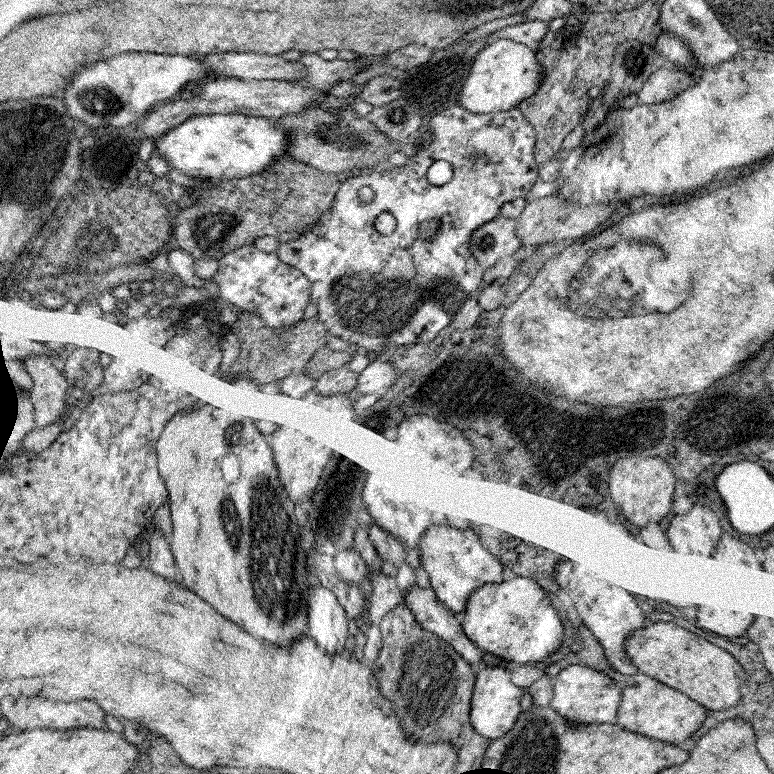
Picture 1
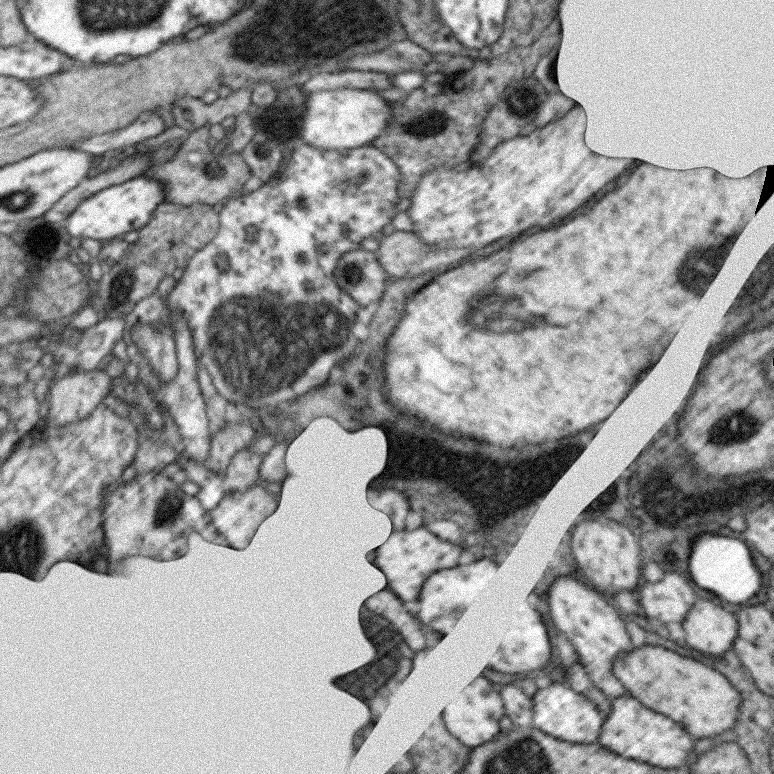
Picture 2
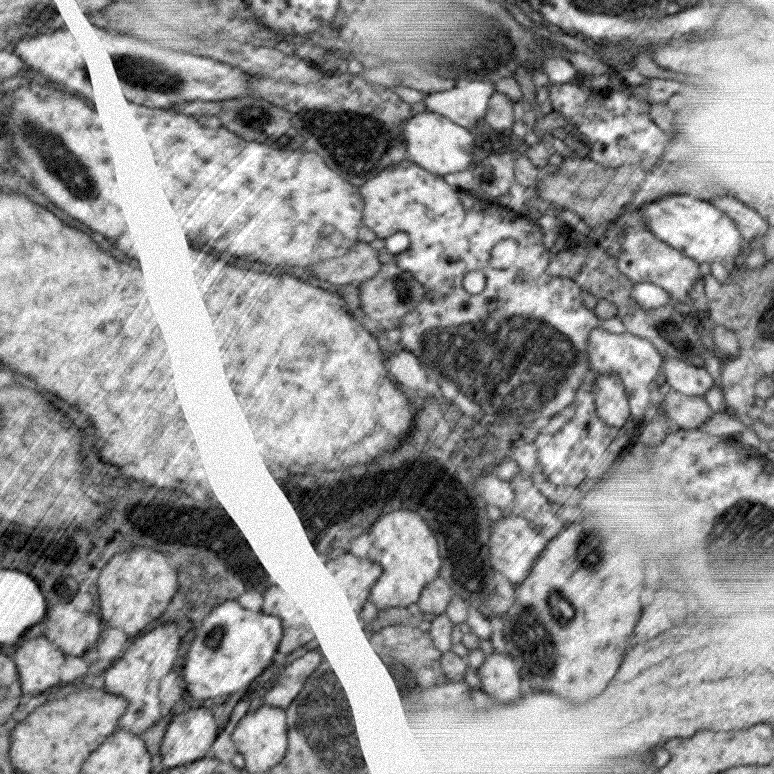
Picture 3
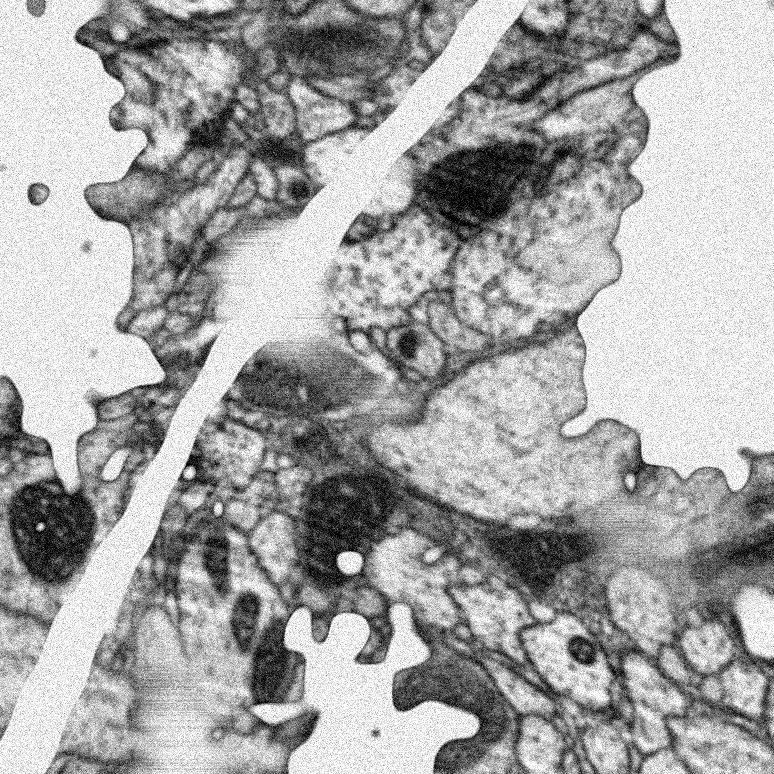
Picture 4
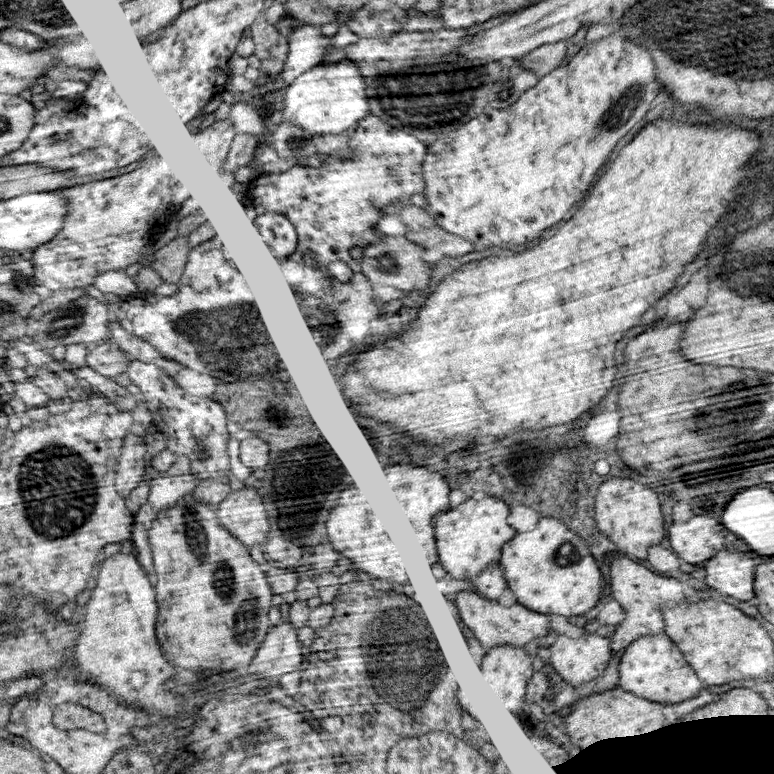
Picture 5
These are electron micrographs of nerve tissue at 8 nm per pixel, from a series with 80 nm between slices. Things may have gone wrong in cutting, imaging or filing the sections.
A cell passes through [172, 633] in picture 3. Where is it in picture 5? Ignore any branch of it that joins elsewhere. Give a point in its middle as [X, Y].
[643, 594]

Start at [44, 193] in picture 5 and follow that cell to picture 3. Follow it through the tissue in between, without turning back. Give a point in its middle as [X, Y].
[701, 233]

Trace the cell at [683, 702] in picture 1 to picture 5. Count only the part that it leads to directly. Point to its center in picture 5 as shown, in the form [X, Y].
[651, 666]

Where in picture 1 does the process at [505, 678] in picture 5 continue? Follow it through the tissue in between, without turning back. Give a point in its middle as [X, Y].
[493, 707]

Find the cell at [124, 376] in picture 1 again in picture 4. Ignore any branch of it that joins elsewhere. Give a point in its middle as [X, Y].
[118, 407]

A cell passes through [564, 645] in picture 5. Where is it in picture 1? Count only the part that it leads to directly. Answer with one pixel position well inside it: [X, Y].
[582, 695]

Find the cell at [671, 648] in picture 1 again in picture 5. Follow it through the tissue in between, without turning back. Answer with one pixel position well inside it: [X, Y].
[727, 647]

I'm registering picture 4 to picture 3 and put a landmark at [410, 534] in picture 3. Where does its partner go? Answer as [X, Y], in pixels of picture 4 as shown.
[404, 545]

